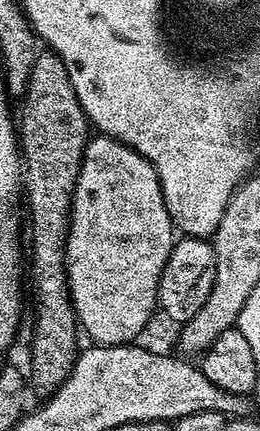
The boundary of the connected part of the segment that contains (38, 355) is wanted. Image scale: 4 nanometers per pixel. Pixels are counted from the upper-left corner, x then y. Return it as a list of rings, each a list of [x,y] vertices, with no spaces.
[[[51,52],[39,53],[34,68],[31,70],[27,92],[22,100],[22,116],[18,118],[18,140],[24,167],[22,184],[26,197],[26,212],[30,214],[30,278],[34,294],[34,330],[30,348],[30,368],[28,367],[31,385],[50,394],[60,388],[67,380],[76,357],[80,351],[78,344],[78,317],[68,287],[66,266],[66,246],[71,228],[72,198],[83,162],[83,152],[90,139],[90,123],[77,98],[69,70],[62,59]]]

